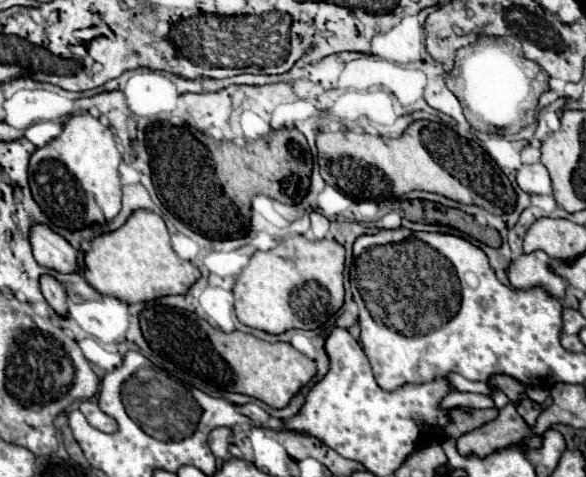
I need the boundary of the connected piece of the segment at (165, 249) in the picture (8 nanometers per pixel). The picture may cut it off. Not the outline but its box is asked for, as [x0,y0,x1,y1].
[84,209,200,305]

